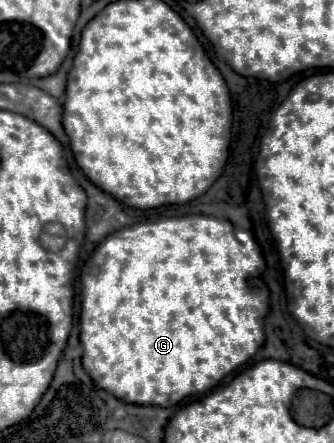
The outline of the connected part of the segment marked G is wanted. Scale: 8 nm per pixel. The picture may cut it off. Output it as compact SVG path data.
M192 214L157 219L126 226L110 234L94 252L90 262L82 272L82 312L80 312L80 342L84 348L82 366L96 382L98 388L114 394L116 398L130 404L150 404L150 406L174 406L186 396L202 394L216 388L232 370L248 362L256 350L264 344L264 318L268 314L268 288L262 280L265 260L252 232L234 228L228 220L214 216Z

